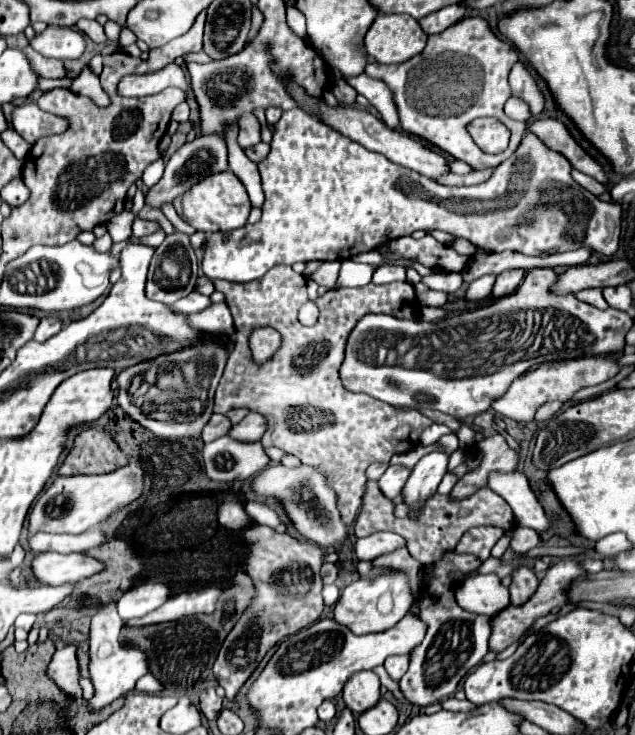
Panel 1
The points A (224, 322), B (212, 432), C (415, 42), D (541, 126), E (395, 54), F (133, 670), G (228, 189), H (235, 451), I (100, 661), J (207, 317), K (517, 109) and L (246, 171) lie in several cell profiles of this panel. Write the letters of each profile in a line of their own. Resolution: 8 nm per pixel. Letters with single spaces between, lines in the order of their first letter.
A J
B
C E
D
F I
G
H
K
L

